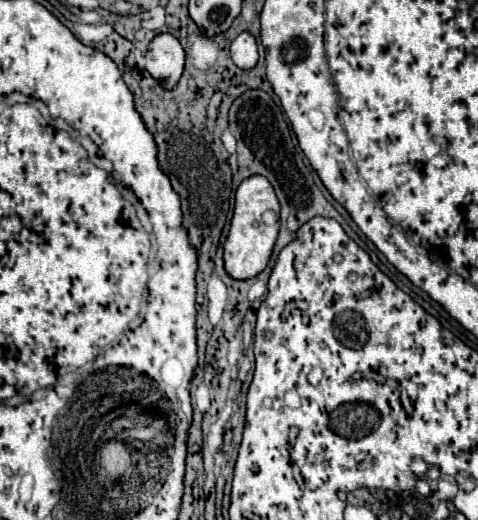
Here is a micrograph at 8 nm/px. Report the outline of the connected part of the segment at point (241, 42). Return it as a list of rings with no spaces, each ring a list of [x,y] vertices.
[[[242,32],[230,44],[230,54],[232,54],[232,60],[238,68],[242,68],[242,70],[254,68],[258,62],[258,46],[256,46],[254,36],[250,32]]]

